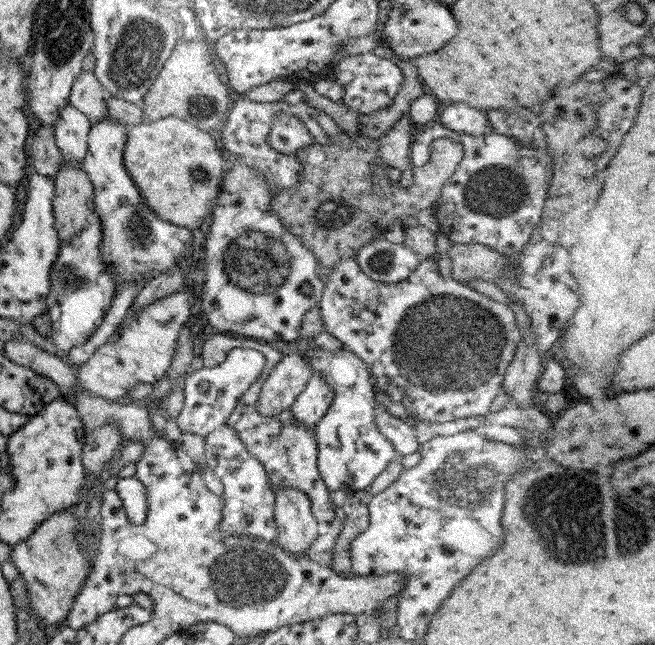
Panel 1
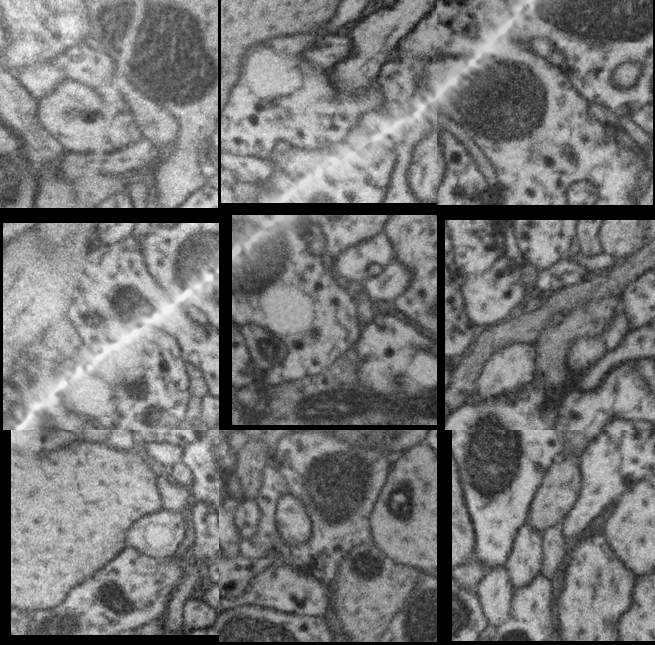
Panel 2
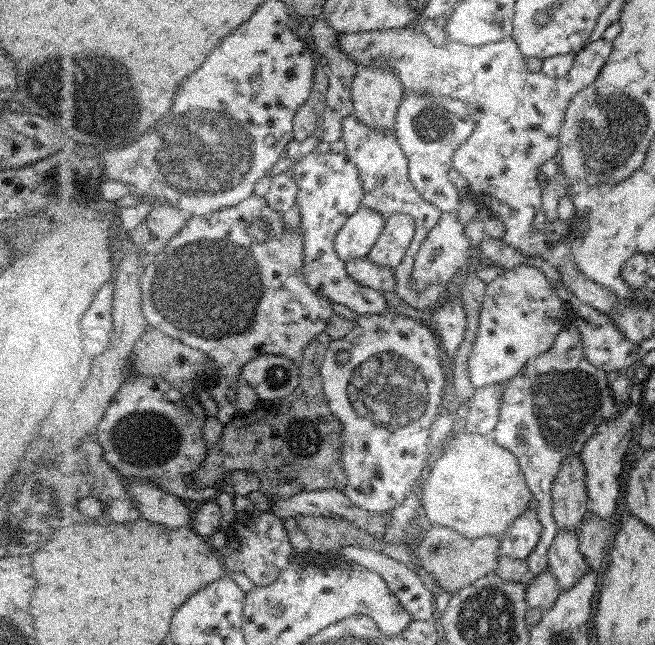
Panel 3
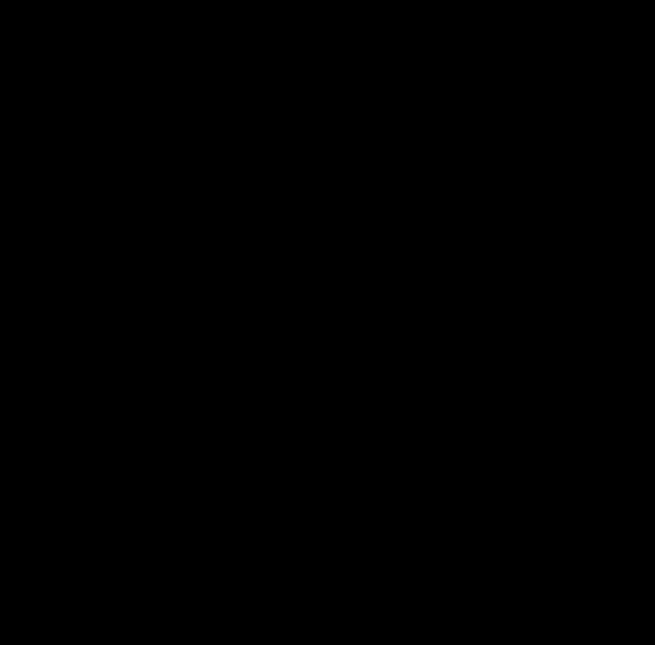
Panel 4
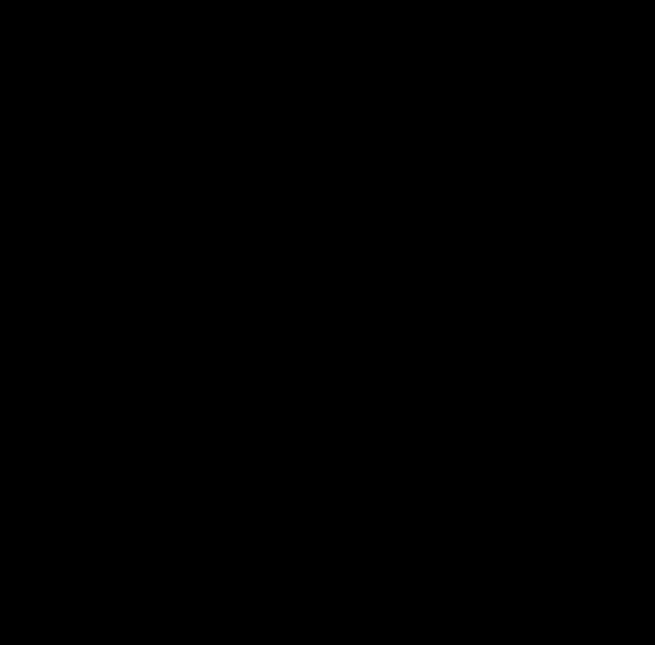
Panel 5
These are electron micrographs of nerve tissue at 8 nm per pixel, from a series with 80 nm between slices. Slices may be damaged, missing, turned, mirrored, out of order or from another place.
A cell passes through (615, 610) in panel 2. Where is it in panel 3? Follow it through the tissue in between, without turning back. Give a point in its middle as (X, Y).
(635, 603)

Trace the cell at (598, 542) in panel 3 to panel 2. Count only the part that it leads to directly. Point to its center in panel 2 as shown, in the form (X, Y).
(553, 544)

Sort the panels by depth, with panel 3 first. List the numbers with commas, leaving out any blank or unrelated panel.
3, 1, 2

